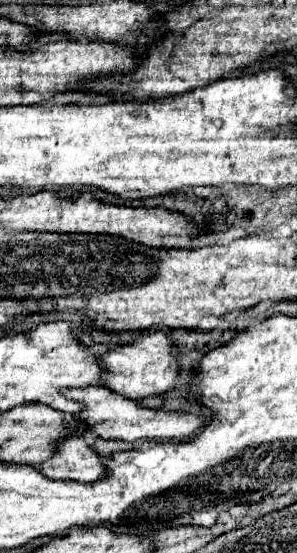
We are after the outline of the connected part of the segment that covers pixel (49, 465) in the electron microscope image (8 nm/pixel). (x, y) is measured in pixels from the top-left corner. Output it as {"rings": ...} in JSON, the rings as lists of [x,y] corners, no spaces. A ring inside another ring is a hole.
{"rings":[[[67,435],[55,443],[55,453],[51,459],[39,465],[39,471],[47,479],[71,479],[79,483],[93,483],[105,475],[105,465],[99,455],[87,447],[83,437]]]}

